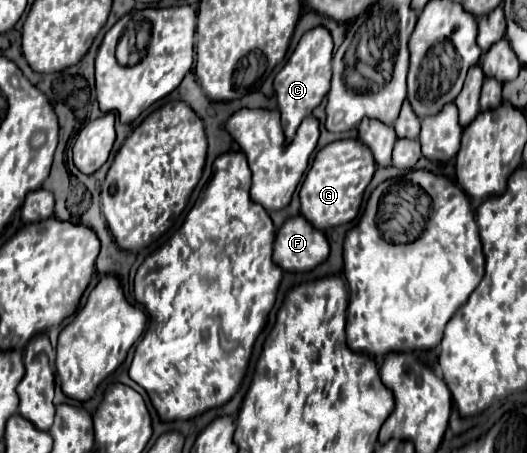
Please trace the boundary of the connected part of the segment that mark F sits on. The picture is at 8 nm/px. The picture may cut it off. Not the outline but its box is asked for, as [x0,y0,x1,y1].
[273,215,329,271]

